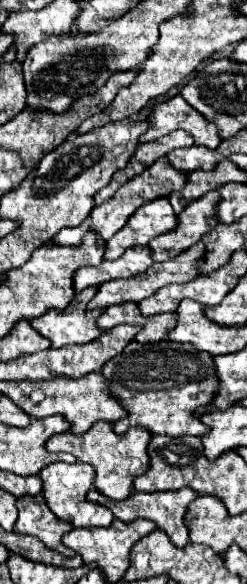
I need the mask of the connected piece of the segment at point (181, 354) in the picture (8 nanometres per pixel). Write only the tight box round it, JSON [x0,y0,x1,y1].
[100,341,218,435]

